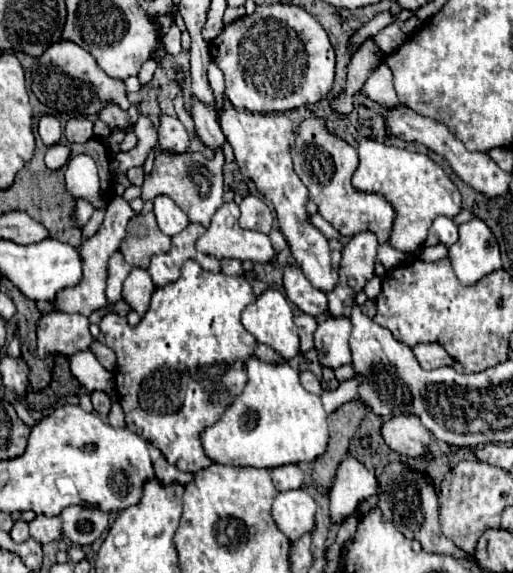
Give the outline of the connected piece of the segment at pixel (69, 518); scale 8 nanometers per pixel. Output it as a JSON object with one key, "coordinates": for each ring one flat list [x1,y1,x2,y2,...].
{"coordinates":[[87,504,65,508,61,512,61,522,63,522,63,534,73,544,79,546,93,544,109,526,107,514,97,506,87,506]]}

